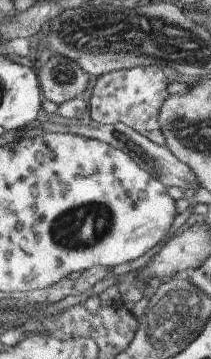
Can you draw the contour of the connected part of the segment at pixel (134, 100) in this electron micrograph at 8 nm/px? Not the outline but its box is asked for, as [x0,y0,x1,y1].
[90,65,171,147]

